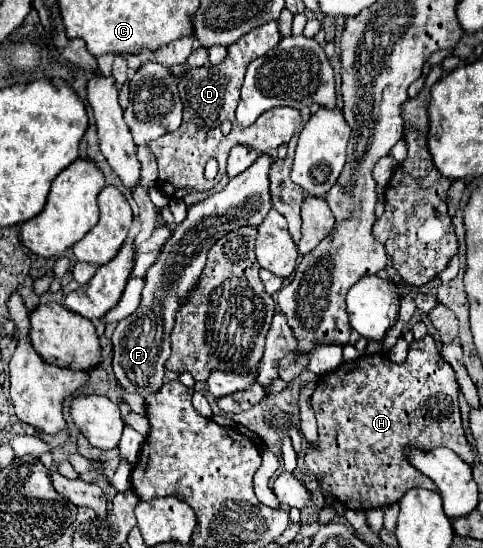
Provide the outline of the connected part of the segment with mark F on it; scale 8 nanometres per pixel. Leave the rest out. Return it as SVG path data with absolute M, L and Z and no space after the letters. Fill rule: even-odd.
M260 154L256 162L248 170L232 178L222 192L188 208L186 220L174 228L170 240L164 244L158 256L158 262L146 274L146 286L142 290L140 306L134 310L132 316L118 322L112 336L112 366L118 384L126 392L136 392L146 398L162 388L164 362L170 356L170 332L174 326L174 316L180 310L178 298L182 298L182 292L188 292L192 284L200 278L206 264L206 254L218 238L226 236L226 232L232 232L234 228L258 226L264 220L268 210L272 208L268 192L270 164L272 156Z

